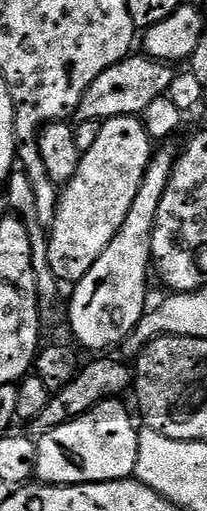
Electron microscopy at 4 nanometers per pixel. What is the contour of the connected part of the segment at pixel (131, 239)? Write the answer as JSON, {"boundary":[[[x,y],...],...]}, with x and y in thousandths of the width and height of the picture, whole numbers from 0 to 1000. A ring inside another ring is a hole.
{"boundary":[[[744,294],[739,313],[710,323],[710,339],[691,346],[691,362],[671,362],[671,378],[652,378],[652,395],[614,415],[594,440],[575,440],[575,456],[556,456],[536,479],[478,495],[478,511],[420,526],[420,542],[401,542],[348,564],[333,640],[372,661],[377,681],[469,687],[449,691],[522,689],[507,687],[522,679],[575,677],[676,636],[700,616],[700,583],[720,577],[739,450],[758,438],[768,393],[787,393],[787,378],[807,378],[841,321],[841,299]]]}

